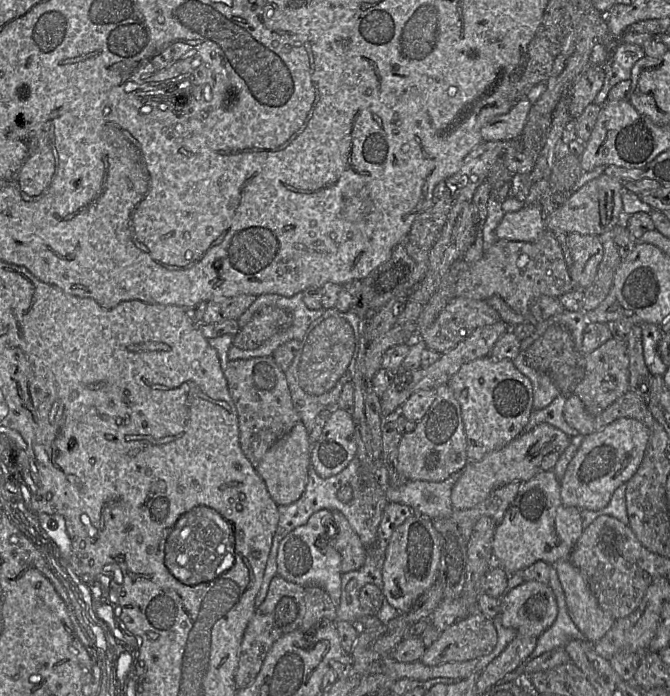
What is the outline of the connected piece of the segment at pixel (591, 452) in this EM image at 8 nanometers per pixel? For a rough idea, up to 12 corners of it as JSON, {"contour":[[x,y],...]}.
{"contour":[[620,418],[583,438],[562,503],[601,510],[635,474],[649,440]]}

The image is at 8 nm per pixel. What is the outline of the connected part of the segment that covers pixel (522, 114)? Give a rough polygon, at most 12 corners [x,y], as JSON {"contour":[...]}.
{"contour":[[520,99],[481,128],[483,141],[519,139],[532,103]]}

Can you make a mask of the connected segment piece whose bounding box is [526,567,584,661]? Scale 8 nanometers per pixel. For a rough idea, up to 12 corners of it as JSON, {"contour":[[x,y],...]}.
{"contour":[[555,567],[548,585],[556,597],[558,614],[538,637],[526,661],[584,635],[570,617]]}

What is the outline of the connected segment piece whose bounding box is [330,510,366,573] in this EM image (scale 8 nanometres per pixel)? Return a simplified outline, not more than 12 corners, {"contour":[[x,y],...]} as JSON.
{"contour":[[330,511],[341,572],[358,570],[366,548],[345,516]]}

